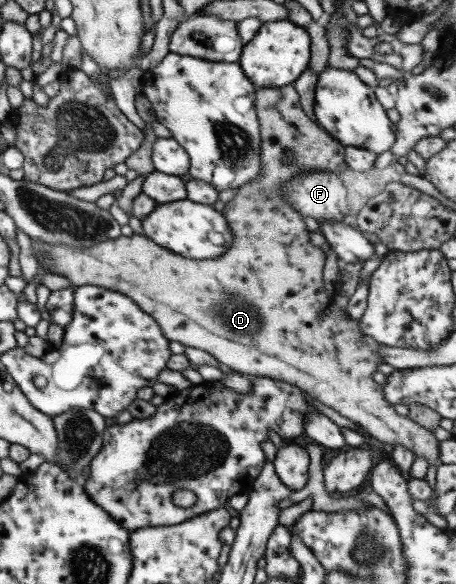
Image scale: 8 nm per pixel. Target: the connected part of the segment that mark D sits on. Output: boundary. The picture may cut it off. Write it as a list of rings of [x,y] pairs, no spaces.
[[[292,84],[283,88],[257,88],[255,95],[262,140],[260,173],[235,189],[234,197],[226,203],[223,216],[234,241],[222,255],[198,260],[162,248],[144,235],[120,235],[92,247],[72,247],[32,239],[34,258],[37,262],[46,258],[48,271],[64,276],[73,287],[100,286],[130,298],[145,314],[154,318],[168,341],[204,350],[235,372],[294,383],[308,396],[360,426],[367,436],[393,446],[404,445],[414,453],[418,463],[434,465],[440,458],[440,442],[432,431],[396,413],[392,403],[386,401],[383,385],[372,377],[385,359],[374,342],[363,336],[359,322],[352,320],[344,308],[336,306],[334,297],[328,296],[322,275],[325,254],[310,241],[311,231],[306,227],[304,216],[284,197],[284,184],[300,172],[328,170],[338,175],[344,172],[349,167],[345,161],[345,146],[306,115]]]

